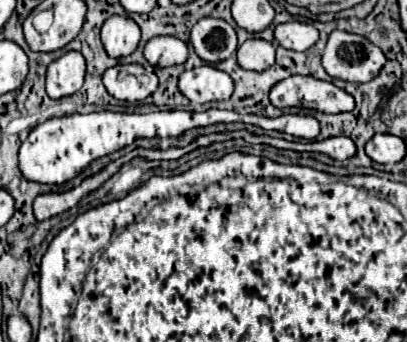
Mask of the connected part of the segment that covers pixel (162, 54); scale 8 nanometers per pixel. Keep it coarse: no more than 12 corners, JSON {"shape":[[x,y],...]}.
{"shape":[[157,36],[145,44],[155,68],[183,64],[187,44],[175,36]]}

